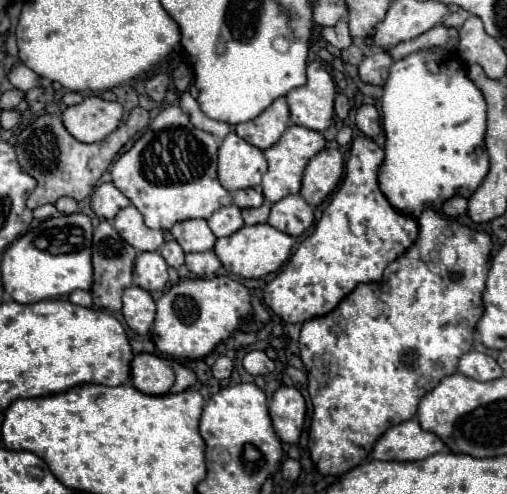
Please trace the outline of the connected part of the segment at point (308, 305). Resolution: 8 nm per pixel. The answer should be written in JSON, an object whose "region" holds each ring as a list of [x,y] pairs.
{"region":[[[355,137],[351,143],[349,159],[345,165],[345,179],[339,185],[339,189],[333,193],[331,203],[325,207],[319,223],[315,225],[315,231],[297,247],[295,255],[289,259],[289,263],[283,267],[283,271],[267,283],[263,291],[265,303],[287,323],[303,323],[309,317],[321,317],[329,311],[333,311],[339,301],[349,295],[359,283],[373,283],[383,277],[385,267],[395,261],[413,241],[417,239],[417,221],[411,215],[405,215],[397,211],[383,191],[379,189],[377,173],[381,163],[385,161],[385,153],[381,147],[369,139],[369,137]]]}

